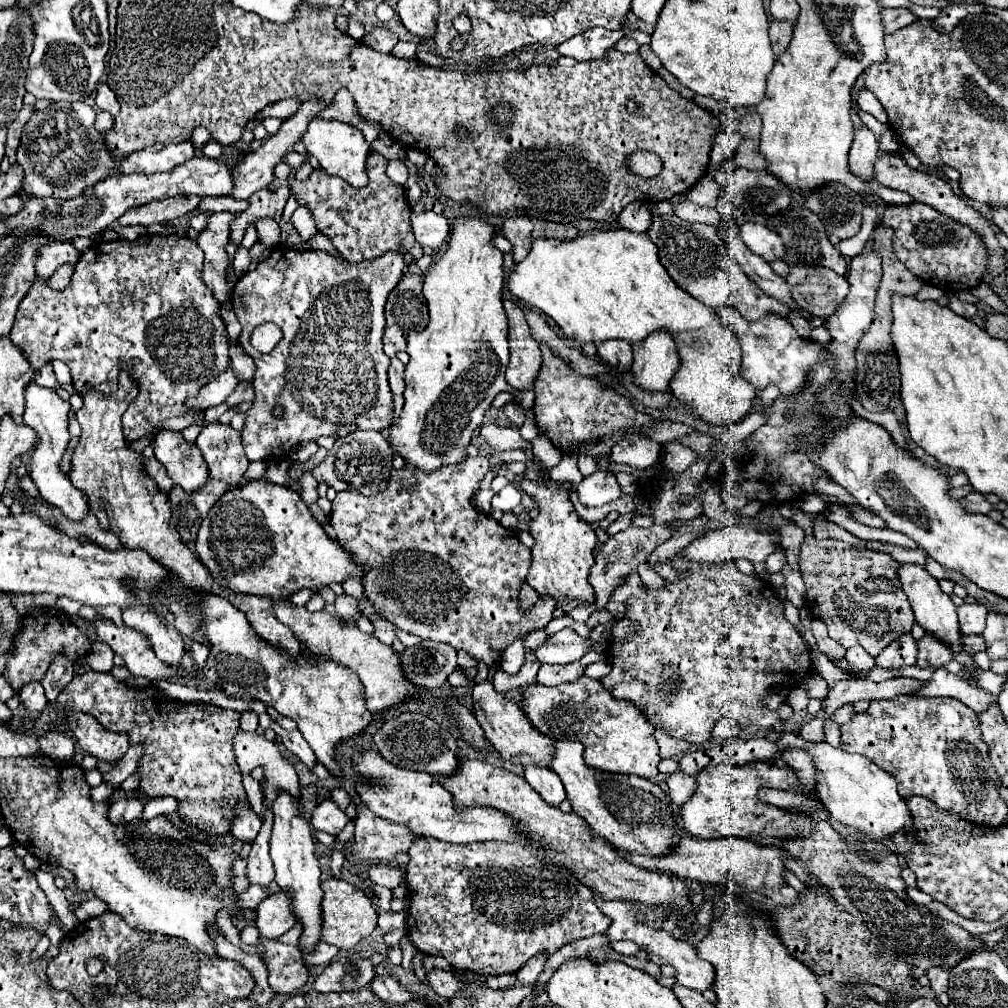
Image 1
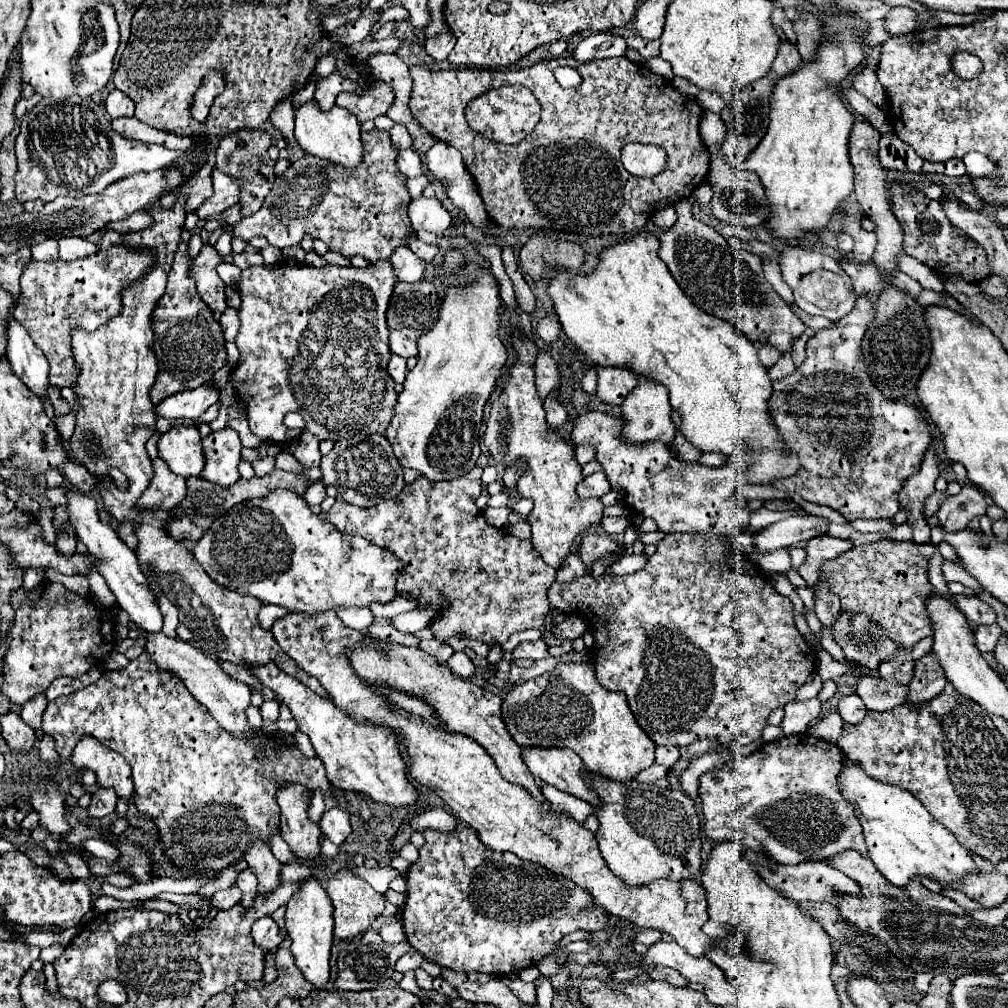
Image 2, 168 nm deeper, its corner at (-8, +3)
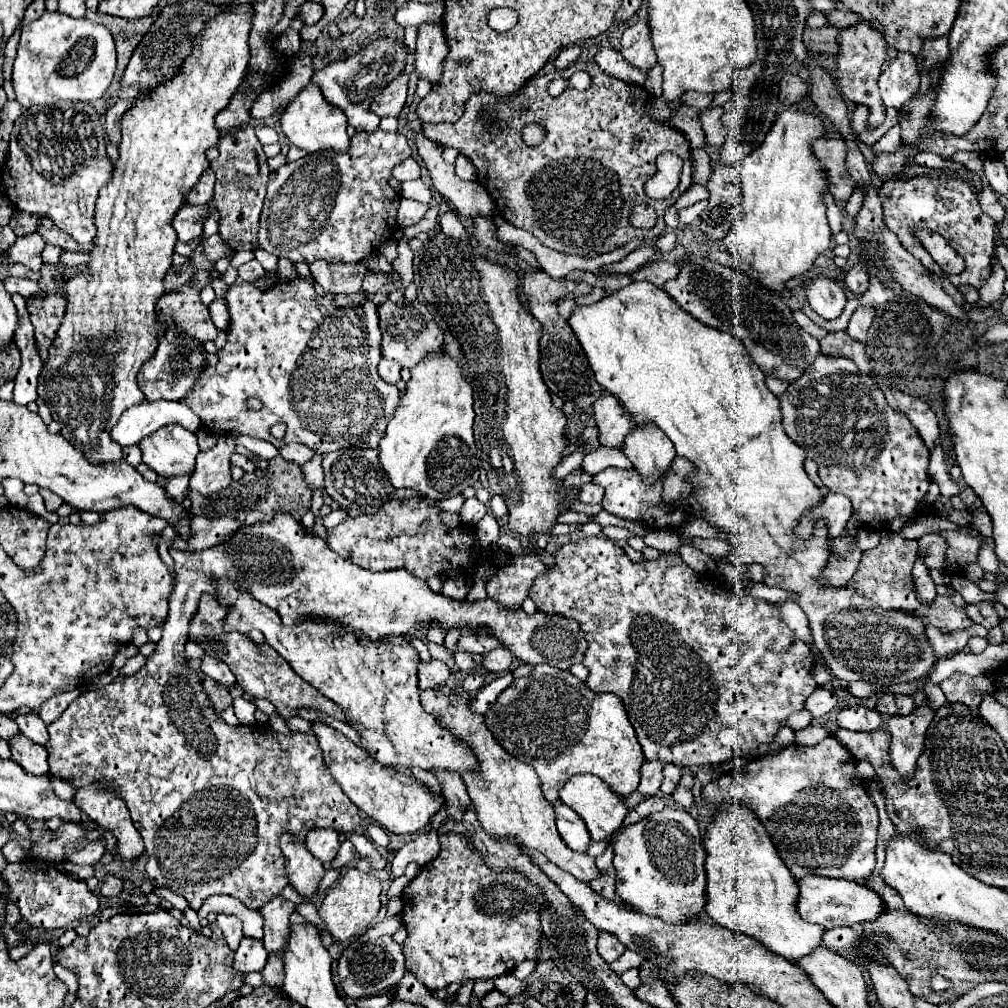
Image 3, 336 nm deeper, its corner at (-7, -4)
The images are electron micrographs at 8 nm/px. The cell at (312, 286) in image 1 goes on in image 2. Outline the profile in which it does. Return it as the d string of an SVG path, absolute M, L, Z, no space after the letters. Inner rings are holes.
M379 259L365 269L339 265L317 269L281 261L275 265L249 267L241 273L237 283L241 295L241 327L235 341L241 359L231 375L231 383L247 407L247 421L255 437L261 441L289 443L303 431L313 433L321 441L385 433L397 403L395 381L387 371L391 359L387 307L395 283L397 277L389 259ZM289 411L303 415L305 429L295 431L283 425L283 417Z

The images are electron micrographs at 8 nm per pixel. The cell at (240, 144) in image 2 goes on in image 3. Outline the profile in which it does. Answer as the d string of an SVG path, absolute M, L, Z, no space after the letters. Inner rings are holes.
M252 126L224 132L218 150L220 156L212 160L212 170L216 172L216 190L212 202L220 212L218 234L230 246L230 250L254 252L258 246L258 218L262 212L262 202L264 202L268 174L270 174L266 164L266 154Z

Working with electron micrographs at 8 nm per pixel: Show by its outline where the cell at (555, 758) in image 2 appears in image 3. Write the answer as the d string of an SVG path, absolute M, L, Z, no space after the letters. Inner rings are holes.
M578 774L576 778L568 780L568 784L560 790L560 800L578 812L590 832L592 842L608 840L622 826L622 816L628 814L628 808L622 802L624 798L616 796L612 790L608 790L608 786L604 786L604 782L600 782L600 778L590 774Z

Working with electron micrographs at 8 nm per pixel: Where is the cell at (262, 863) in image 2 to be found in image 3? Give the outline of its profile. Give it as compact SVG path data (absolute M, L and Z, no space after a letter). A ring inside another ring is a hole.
M284 896L272 898L266 906L262 906L262 916L264 916L264 948L268 954L276 952L278 956L284 956L284 950L288 946L290 938L290 914L296 910L296 904L286 900Z

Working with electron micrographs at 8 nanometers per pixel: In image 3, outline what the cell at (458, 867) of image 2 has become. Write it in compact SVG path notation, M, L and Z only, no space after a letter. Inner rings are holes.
M446 834L446 836L440 836L440 844L442 844L442 850L440 854L430 860L428 864L424 864L418 872L418 876L406 886L404 894L402 894L402 900L404 900L404 926L408 928L408 938L406 942L402 944L402 950L404 950L404 958L406 958L406 970L412 972L430 992L434 990L440 990L440 988L446 988L448 984L452 982L464 982L464 980L488 980L488 978L498 978L502 974L508 974L514 970L516 964L524 962L524 960L536 960L538 956L538 942L540 942L540 908L544 906L544 894L540 892L540 888L536 884L530 884L522 874L518 872L506 872L506 874L496 874L492 872L486 862L484 862L484 856L480 852L476 852L468 840L460 834Z

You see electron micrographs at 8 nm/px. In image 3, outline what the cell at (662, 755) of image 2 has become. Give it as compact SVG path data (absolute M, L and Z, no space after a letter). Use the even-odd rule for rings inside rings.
M644 762L642 772L640 772L640 784L638 792L648 798L654 796L662 784L662 762Z

